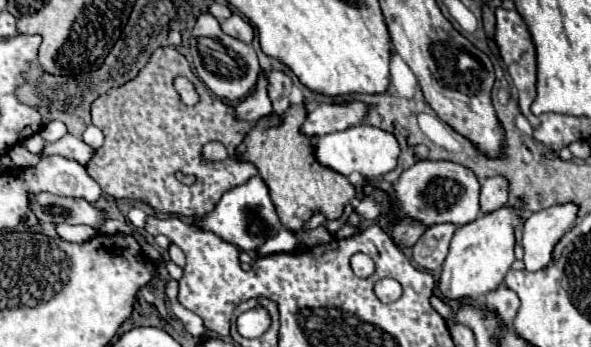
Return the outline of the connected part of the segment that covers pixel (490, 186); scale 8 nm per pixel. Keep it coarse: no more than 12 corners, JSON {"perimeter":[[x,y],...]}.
{"perimeter":[[487,177],[481,187],[481,211],[495,211],[509,197],[509,181]]}

